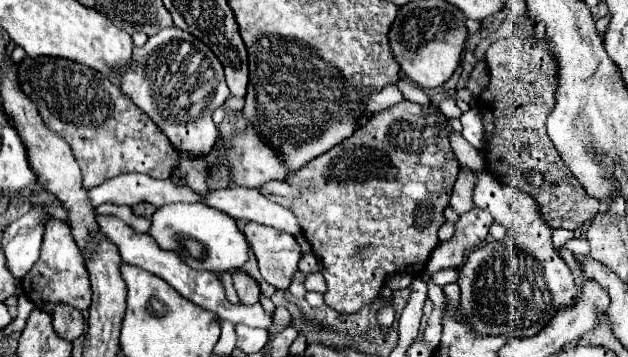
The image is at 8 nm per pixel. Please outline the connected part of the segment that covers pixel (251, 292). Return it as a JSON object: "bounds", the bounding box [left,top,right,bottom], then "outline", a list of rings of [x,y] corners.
{"bounds":[233,272,259,304],"outline":[[[245,272],[233,274],[233,286],[237,290],[237,296],[243,304],[257,304],[259,302],[259,284],[247,276]]]}

